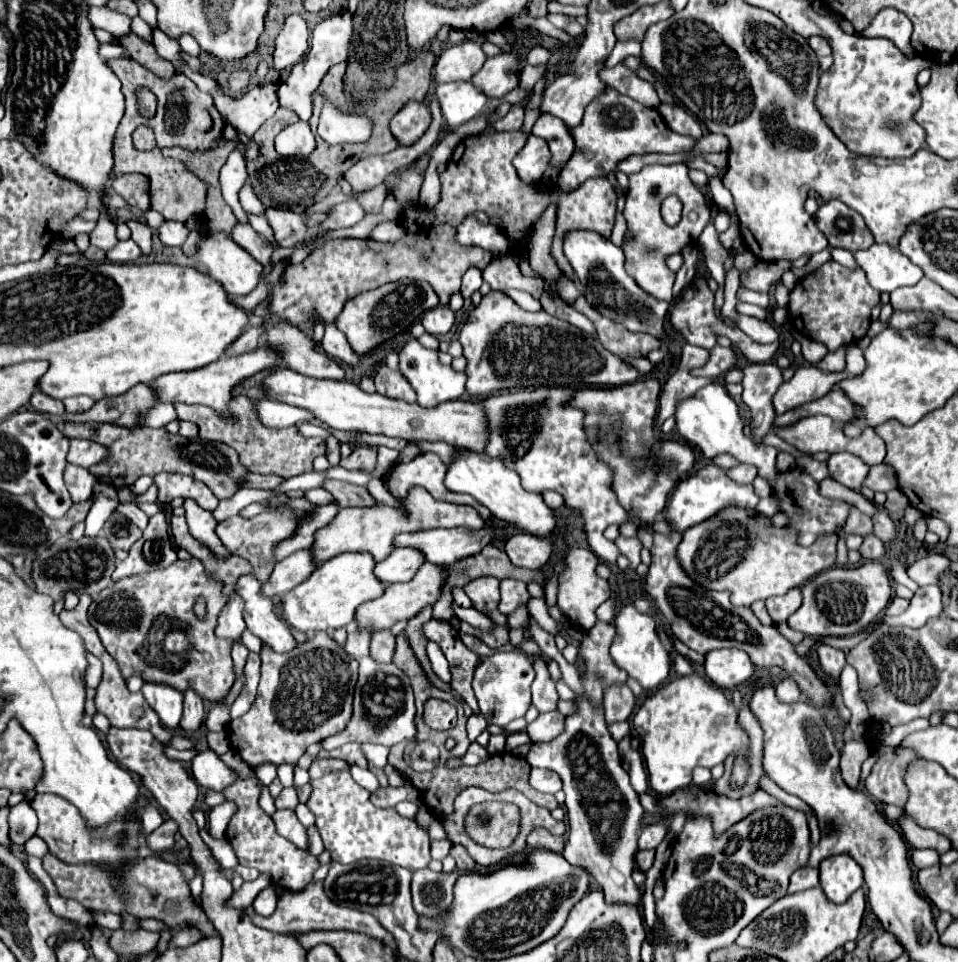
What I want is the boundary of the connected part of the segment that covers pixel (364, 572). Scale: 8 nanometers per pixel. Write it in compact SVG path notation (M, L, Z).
M344 552L328 562L322 562L308 580L298 584L286 596L282 596L282 614L296 630L312 634L318 630L332 632L346 626L360 604L380 598L386 590L386 582L380 582L374 574L376 560L368 552Z

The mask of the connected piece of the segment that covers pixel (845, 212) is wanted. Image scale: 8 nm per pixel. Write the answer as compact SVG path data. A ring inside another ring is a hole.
M840 200L824 202L814 214L814 222L818 230L826 236L830 246L846 250L864 250L874 244L872 232L868 230L864 218Z

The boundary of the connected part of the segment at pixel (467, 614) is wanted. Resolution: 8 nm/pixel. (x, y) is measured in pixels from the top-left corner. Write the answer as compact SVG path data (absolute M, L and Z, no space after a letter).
M454 604L454 614L462 621L470 623L474 628L479 629L483 632L489 632L493 626L493 621L478 612L475 608L460 608Z

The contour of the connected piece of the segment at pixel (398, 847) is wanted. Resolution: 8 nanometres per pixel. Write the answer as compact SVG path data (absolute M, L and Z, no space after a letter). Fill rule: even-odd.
M336 770L312 780L312 796L306 806L316 816L316 828L334 862L354 864L372 858L402 866L410 872L422 870L430 862L428 832L416 820L400 816L394 808L376 808L370 802L370 792L352 780L350 770Z

